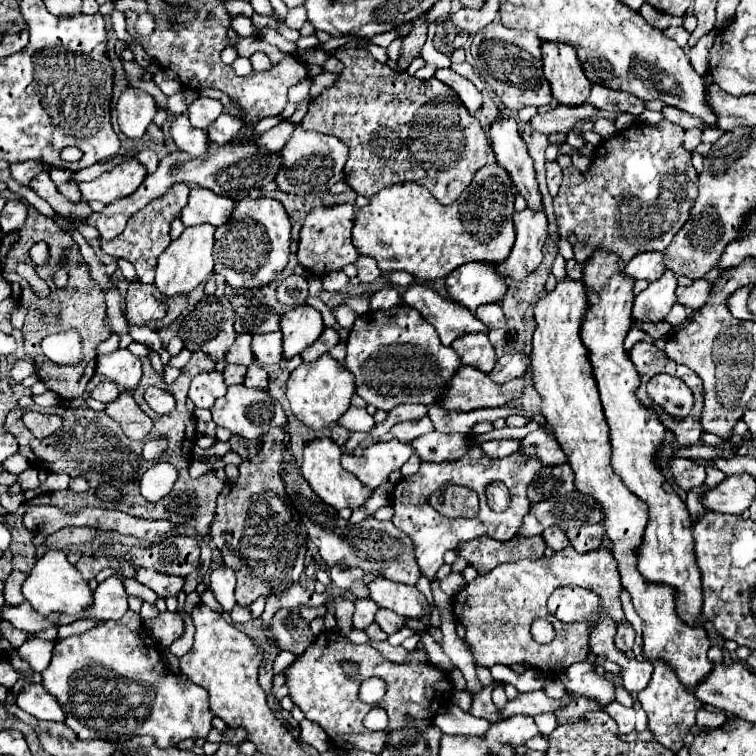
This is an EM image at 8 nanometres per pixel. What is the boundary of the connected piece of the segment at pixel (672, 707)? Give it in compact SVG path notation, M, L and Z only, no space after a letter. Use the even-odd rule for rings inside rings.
M652 661L652 665L654 665L652 681L644 691L638 693L638 701L642 703L642 709L648 715L648 731L652 733L652 737L670 751L678 753L684 747L682 743L684 735L688 733L688 729L692 729L696 713L702 707L702 701L696 695L684 691L684 685L680 685L676 673L664 661Z

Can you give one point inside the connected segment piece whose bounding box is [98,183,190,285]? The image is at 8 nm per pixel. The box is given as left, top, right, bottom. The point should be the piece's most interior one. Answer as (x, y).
(146, 235)

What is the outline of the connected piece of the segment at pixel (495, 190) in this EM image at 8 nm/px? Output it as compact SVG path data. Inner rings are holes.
M498 165L482 167L466 191L452 205L440 205L428 189L416 183L400 183L376 193L354 219L352 243L362 255L376 259L382 273L408 271L430 283L446 277L470 261L498 265L508 259L514 245L514 187L510 175Z

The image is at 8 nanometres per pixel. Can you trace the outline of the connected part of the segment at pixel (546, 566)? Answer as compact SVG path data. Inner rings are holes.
M566 547L554 557L542 557L540 561L522 559L504 563L486 575L478 575L454 597L454 617L466 627L466 643L472 647L476 663L492 667L498 663L514 665L530 661L532 667L552 673L550 677L558 677L558 673L562 673L568 665L584 661L590 653L590 629L596 625L598 617L588 617L588 621L576 621L568 625L552 617L556 637L550 645L540 645L530 637L530 625L536 617L550 619L546 611L546 599L554 589L564 585L594 591L598 597L602 597L604 615L610 617L616 625L624 621L620 603L620 573L616 559L608 549L576 553L572 547Z

